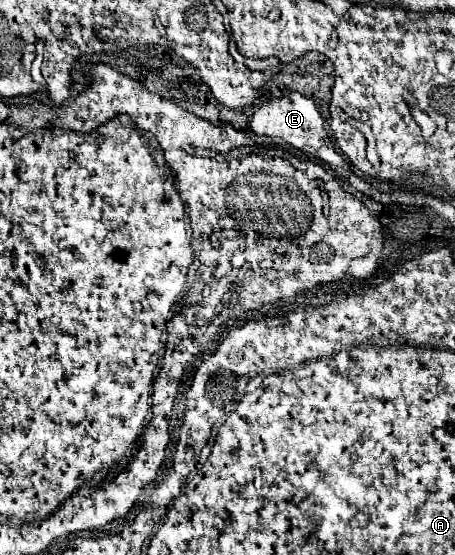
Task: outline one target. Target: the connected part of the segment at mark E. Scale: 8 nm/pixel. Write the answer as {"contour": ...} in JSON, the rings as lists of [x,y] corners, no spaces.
{"contour":[[[290,93],[290,95],[282,95],[282,97],[268,97],[264,99],[250,121],[250,127],[256,135],[268,135],[268,137],[278,137],[284,139],[286,143],[290,143],[296,149],[302,149],[304,155],[308,157],[318,157],[324,163],[328,163],[334,171],[338,171],[338,175],[348,173],[348,161],[334,149],[328,131],[324,129],[324,121],[314,105],[312,99],[300,95],[300,93]]]}

